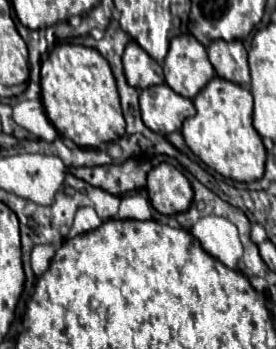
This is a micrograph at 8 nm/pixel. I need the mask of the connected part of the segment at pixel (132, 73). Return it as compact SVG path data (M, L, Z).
M133 40L125 48L122 63L127 84L133 88L145 90L149 86L157 86L165 82L163 68L153 58L149 58L149 54Z

